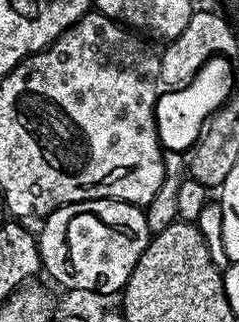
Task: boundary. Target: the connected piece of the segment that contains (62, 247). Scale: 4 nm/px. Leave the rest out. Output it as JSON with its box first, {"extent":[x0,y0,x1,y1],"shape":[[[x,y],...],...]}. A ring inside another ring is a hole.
{"extent":[37,198,153,295],"shape":[[[116,198],[58,206],[42,222],[43,231],[38,231],[37,237],[45,274],[47,270],[53,281],[71,290],[92,290],[95,294],[118,295],[153,237],[144,207]]]}

